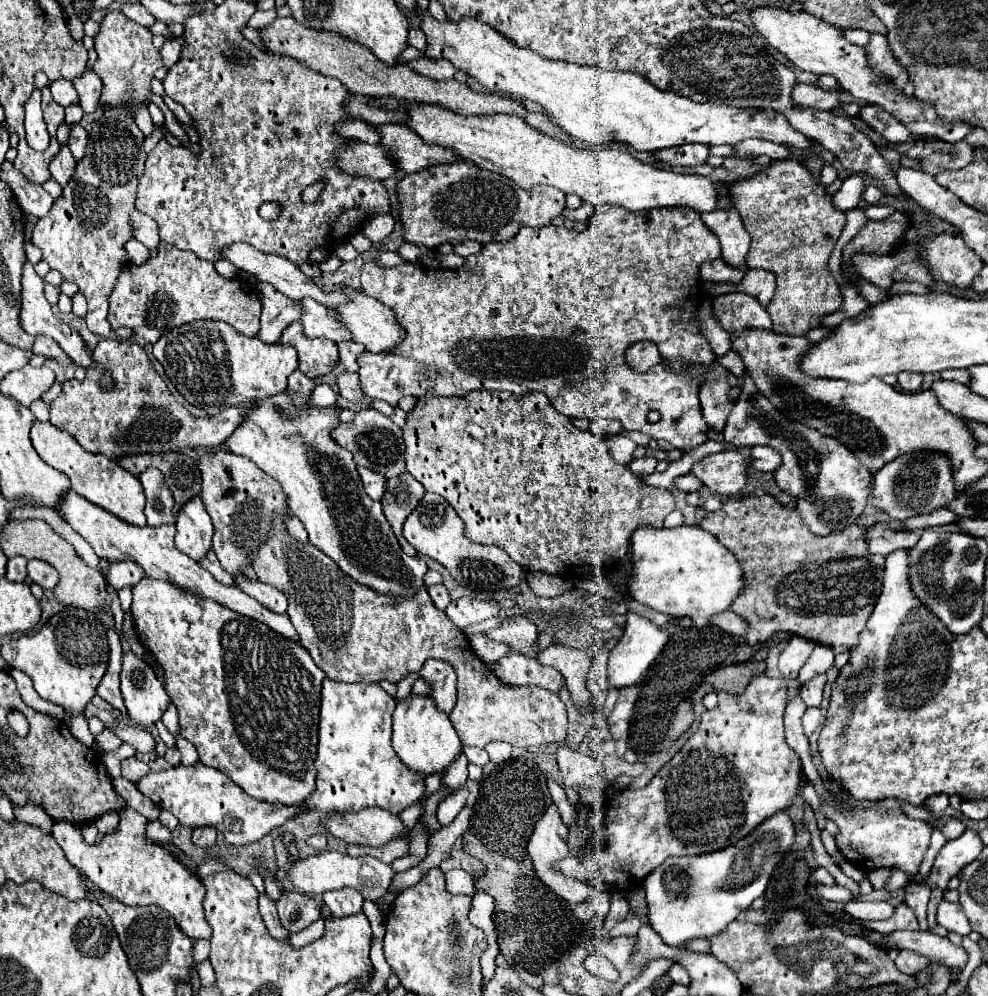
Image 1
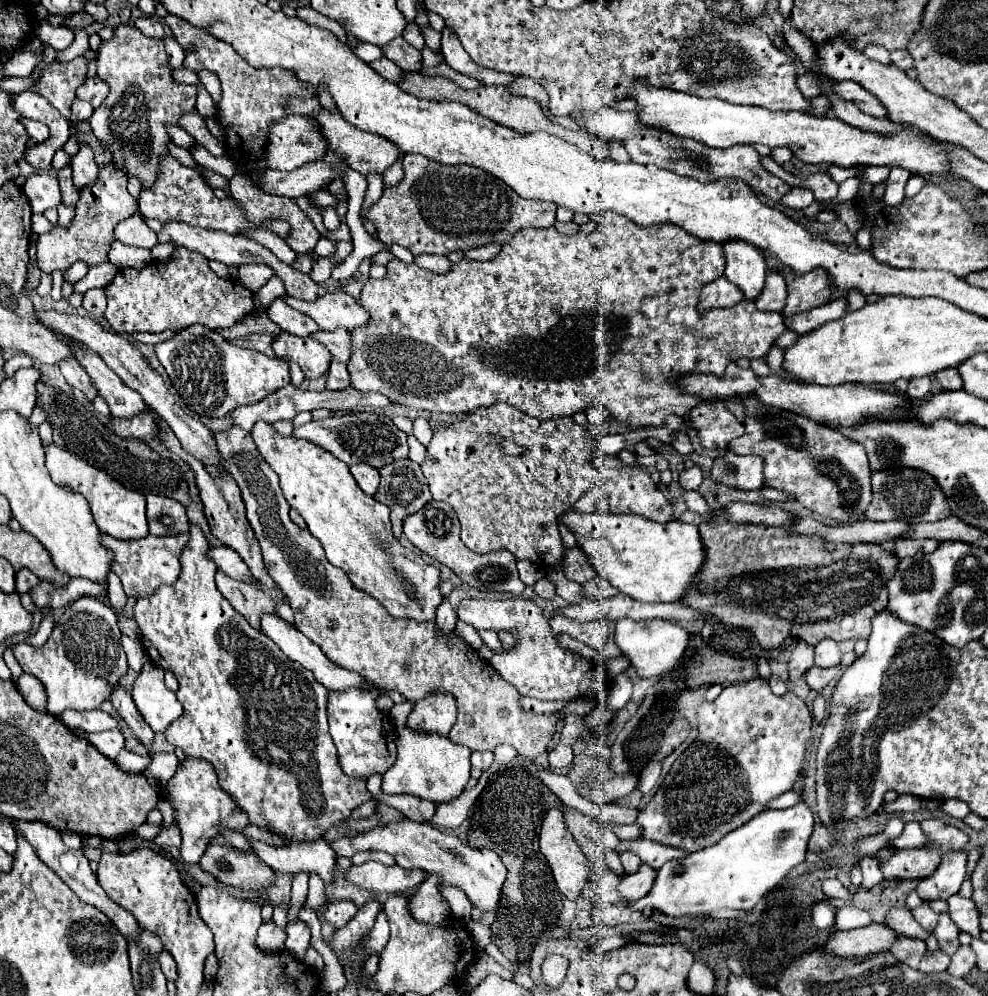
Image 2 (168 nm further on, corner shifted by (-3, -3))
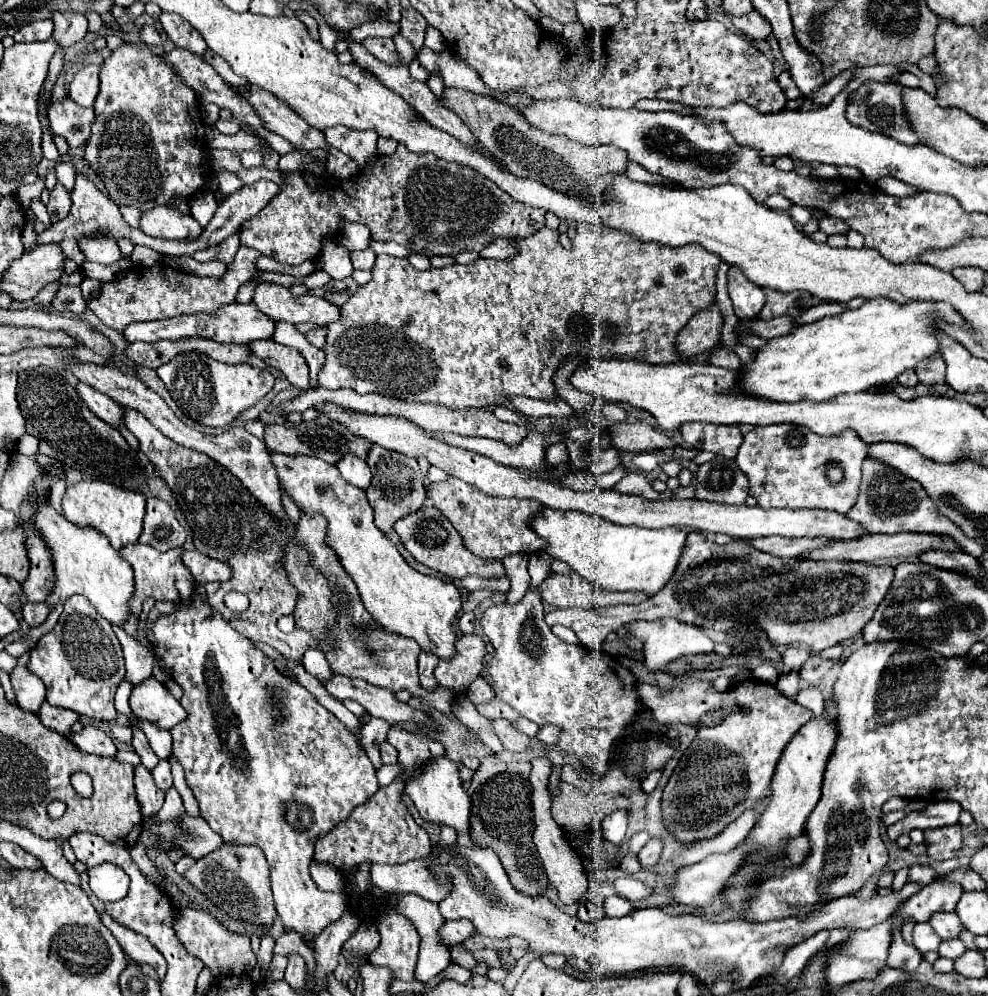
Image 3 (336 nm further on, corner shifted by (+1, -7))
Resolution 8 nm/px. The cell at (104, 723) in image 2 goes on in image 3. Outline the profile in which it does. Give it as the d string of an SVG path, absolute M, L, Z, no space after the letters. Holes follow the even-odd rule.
M47 700L41 704L37 716L39 716L39 720L41 720L47 728L53 728L53 730L57 730L59 734L65 734L65 736L71 734L73 722L79 720L79 714L77 714L77 712L63 710L63 708L55 708L55 706L51 706Z

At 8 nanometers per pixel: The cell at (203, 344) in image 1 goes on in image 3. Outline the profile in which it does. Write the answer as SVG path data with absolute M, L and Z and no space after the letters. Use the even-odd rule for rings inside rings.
M197 352L175 356L171 362L157 368L157 374L165 382L179 410L187 418L211 428L229 426L243 410L255 406L275 382L267 370L259 370L249 364L223 364Z

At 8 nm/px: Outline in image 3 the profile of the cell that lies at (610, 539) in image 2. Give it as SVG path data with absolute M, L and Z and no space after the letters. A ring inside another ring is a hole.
M543 508L537 516L529 518L529 528L547 542L545 552L571 566L573 572L583 576L587 582L609 592L645 592L657 594L677 568L681 548L687 532L679 528L639 528L639 526L617 526L593 514L581 514L571 510Z

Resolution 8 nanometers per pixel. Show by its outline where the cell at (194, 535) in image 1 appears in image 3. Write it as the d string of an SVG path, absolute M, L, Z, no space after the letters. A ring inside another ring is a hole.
M193 592L191 596L193 604L187 606L187 602L179 602L177 604L177 612L173 616L161 616L153 626L151 632L155 634L155 642L153 642L153 654L159 660L165 660L167 666L173 668L173 680L183 688L183 698L181 698L181 706L187 710L187 718L171 728L173 734L173 754L177 756L177 760L183 764L185 768L185 778L189 788L195 794L195 800L199 804L199 812L201 816L209 822L209 826L229 844L255 844L265 852L267 864L269 864L269 878L271 878L271 892L275 898L275 908L277 914L285 926L287 932L297 932L305 938L305 942L311 942L313 938L317 938L323 928L327 928L331 922L339 920L339 916L345 912L345 896L341 896L341 892L323 892L317 888L317 884L313 882L311 874L309 874L309 864L313 860L313 850L315 850L315 842L319 838L323 838L325 834L329 834L337 824L345 822L349 818L349 814L353 812L353 808L365 804L377 790L377 778L375 778L375 768L371 764L371 760L367 758L365 752L361 752L363 748L357 744L357 738L345 728L345 724L331 714L327 708L323 708L309 690L305 690L301 684L291 682L287 676L283 676L271 662L271 658L267 658L261 650L257 650L247 638L243 638L237 630L233 630L223 618L217 616L217 612L213 612L213 608L205 602L201 602L197 598L197 594Z

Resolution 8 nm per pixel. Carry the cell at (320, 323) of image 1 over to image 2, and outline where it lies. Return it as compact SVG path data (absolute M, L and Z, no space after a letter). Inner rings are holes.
M277 298L277 300L269 306L267 314L269 314L269 318L271 318L277 326L281 326L281 330L291 332L291 334L295 334L295 336L305 338L305 336L311 336L311 334L315 334L315 332L321 332L321 328L317 326L317 322L313 322L313 318L309 318L309 316L293 310L283 298Z

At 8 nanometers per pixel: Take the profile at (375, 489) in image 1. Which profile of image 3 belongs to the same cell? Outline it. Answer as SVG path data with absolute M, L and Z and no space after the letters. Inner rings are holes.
M345 454L345 456L337 462L337 468L339 468L339 472L343 474L343 478L345 478L349 484L353 484L353 486L367 488L369 482L371 482L369 466L367 466L365 460L359 458L359 456Z

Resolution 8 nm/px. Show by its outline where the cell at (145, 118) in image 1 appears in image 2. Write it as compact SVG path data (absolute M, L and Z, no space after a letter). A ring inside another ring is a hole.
M169 142L169 144L167 144L167 148L169 148L169 154L171 154L173 158L177 158L181 164L195 168L195 160L193 160L193 156L189 154L189 150L179 148L179 146L177 146L177 144L173 144L173 142Z

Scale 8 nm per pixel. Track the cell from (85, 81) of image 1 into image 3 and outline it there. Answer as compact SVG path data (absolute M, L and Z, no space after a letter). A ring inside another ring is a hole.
M89 64L81 68L69 84L69 96L81 106L93 106L99 94L99 66Z

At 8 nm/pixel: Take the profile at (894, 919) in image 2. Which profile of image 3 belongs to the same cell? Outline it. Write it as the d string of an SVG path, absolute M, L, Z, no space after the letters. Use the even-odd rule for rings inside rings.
M915 924L915 930L913 930L913 944L919 952L927 954L929 950L937 950L939 944L943 940L933 932L933 928L929 924Z

